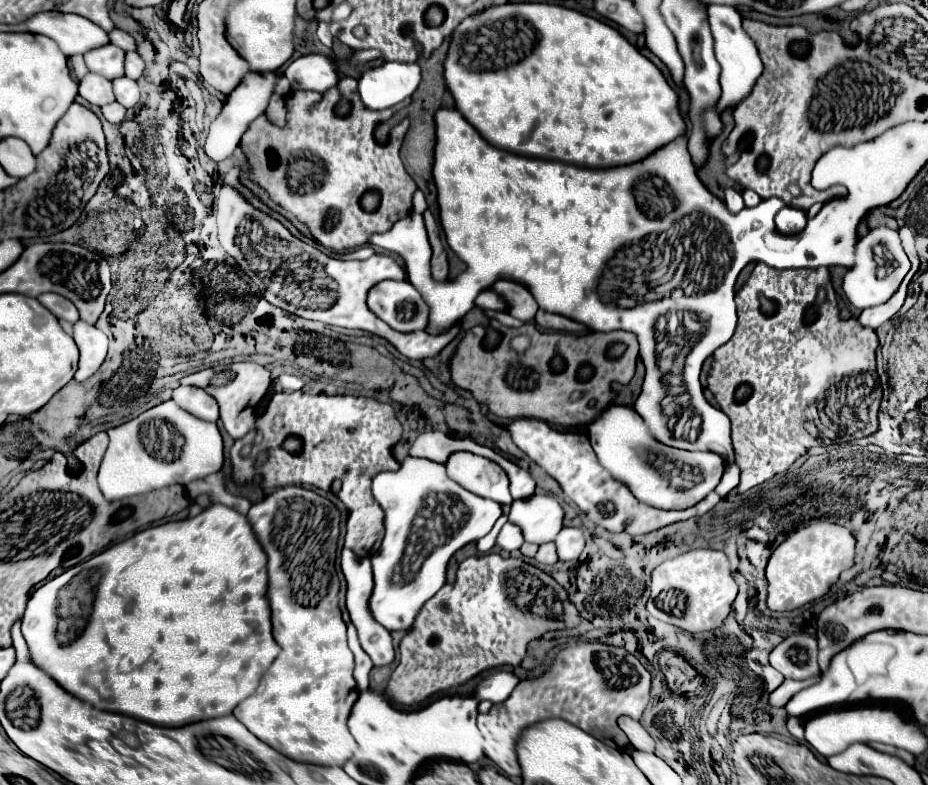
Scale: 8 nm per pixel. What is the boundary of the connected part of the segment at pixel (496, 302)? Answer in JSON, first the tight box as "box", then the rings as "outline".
{"box":[476,289,508,311],"outline":[[[492,289],[480,291],[480,295],[476,297],[476,307],[480,307],[482,311],[508,311],[504,299],[500,299],[500,295],[496,295],[496,291]]]}

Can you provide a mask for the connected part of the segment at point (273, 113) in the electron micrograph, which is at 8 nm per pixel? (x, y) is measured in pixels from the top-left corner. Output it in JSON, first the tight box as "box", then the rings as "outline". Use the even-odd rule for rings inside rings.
{"box":[266,95,286,125],"outline":[[[272,95],[272,99],[270,99],[270,105],[268,105],[268,109],[266,109],[266,115],[268,115],[268,119],[272,121],[272,123],[276,123],[276,125],[284,125],[284,115],[286,115],[286,107],[284,107],[286,103],[284,103],[284,97],[282,95]]]}

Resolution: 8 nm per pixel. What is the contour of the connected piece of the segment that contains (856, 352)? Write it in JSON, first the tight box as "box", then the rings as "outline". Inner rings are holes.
{"box":[708,263,880,493],"outline":[[[756,263],[750,279],[746,281],[746,285],[736,293],[736,305],[738,305],[738,327],[736,333],[732,335],[732,339],[728,343],[724,343],[712,357],[712,369],[708,375],[708,389],[714,393],[720,409],[730,417],[732,421],[732,443],[734,443],[734,451],[736,451],[736,465],[740,467],[740,485],[736,487],[738,493],[746,493],[748,489],[772,479],[774,475],[786,471],[798,457],[802,457],[810,447],[814,445],[822,445],[822,439],[810,431],[810,405],[828,391],[828,387],[832,383],[840,383],[846,377],[856,377],[856,375],[872,375],[874,377],[874,387],[880,387],[878,383],[878,375],[876,375],[876,347],[878,347],[878,337],[872,329],[862,327],[856,319],[848,319],[842,321],[840,313],[838,313],[838,305],[836,305],[836,293],[830,281],[830,273],[824,267],[818,267],[818,279],[808,279],[809,269],[772,269],[766,263]]]}

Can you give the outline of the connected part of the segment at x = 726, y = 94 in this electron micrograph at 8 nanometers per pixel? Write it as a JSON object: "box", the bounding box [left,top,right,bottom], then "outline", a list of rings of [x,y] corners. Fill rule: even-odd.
{"box":[708,4,764,115],"outline":[[[717,4],[709,5],[708,18],[714,38],[715,57],[721,67],[719,81],[722,90],[722,101],[718,105],[718,113],[722,115],[728,109],[736,109],[750,95],[756,79],[764,71],[764,65],[762,65],[756,43],[744,31],[742,17],[734,7]]]}

